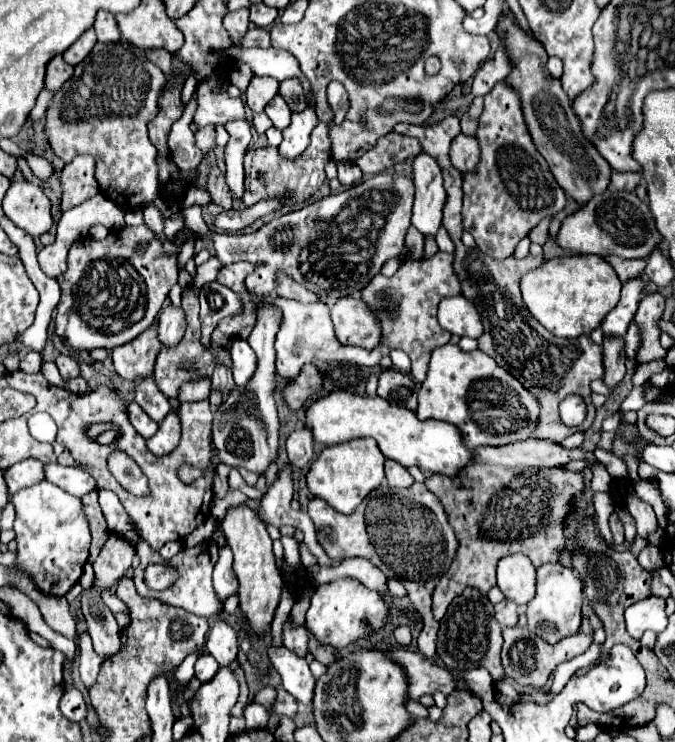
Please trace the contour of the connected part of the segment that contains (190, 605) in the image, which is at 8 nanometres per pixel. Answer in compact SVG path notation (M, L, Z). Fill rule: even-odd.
M138 540L136 554L140 556L140 566L134 568L134 584L136 584L138 594L142 594L144 598L160 598L162 602L166 602L170 606L182 608L186 612L192 612L192 614L204 616L204 618L210 618L212 614L220 614L222 612L222 602L218 600L218 594L212 586L212 570L214 570L214 562L216 562L216 550L212 550L210 544L212 542L204 542L204 544L198 544L194 548L184 548L174 558L164 560L156 550L150 548L150 544L146 540ZM148 564L168 564L168 566L172 566L178 572L176 584L170 586L170 590L164 590L164 592L150 590L144 582L144 570L146 570Z

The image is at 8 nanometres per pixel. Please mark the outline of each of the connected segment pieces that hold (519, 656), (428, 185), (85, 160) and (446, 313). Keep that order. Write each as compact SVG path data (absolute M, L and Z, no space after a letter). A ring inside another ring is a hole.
M520 626L504 628L502 636L504 636L502 664L504 664L506 676L516 680L522 686L534 686L534 688L542 688L560 662L572 660L574 656L586 652L588 646L592 644L592 638L586 636L586 634L576 634L576 636L564 638L564 640L556 642L556 644L548 644L546 640L536 638L536 634L532 634L528 628L520 628Z
M420 152L412 162L412 180L416 188L412 226L424 236L436 234L442 224L442 206L446 200L438 162L430 154Z
M76 156L58 172L58 180L62 186L60 210L74 208L100 192L94 180L94 160L90 156Z
M450 296L440 302L438 308L438 322L444 330L456 336L468 336L468 338L480 338L482 334L482 322L478 312L474 310L474 304L460 296Z

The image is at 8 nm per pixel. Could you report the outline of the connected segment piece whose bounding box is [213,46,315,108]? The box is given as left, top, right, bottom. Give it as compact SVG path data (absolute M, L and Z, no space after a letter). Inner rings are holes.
M230 47L224 51L214 51L215 55L225 55L242 62L248 62L254 70L256 76L272 76L279 82L286 79L300 78L304 88L304 94L309 106L315 108L315 102L310 91L310 83L304 82L302 72L298 70L298 60L290 52L286 50L276 50L276 48L248 48L240 49L238 47Z

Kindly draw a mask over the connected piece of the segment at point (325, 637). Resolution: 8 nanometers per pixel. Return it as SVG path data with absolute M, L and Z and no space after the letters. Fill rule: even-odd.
M352 578L334 580L316 586L310 598L310 608L306 612L306 626L322 644L332 644L336 648L346 648L362 638L368 638L382 630L388 620L388 606L378 592L368 590L362 582Z

